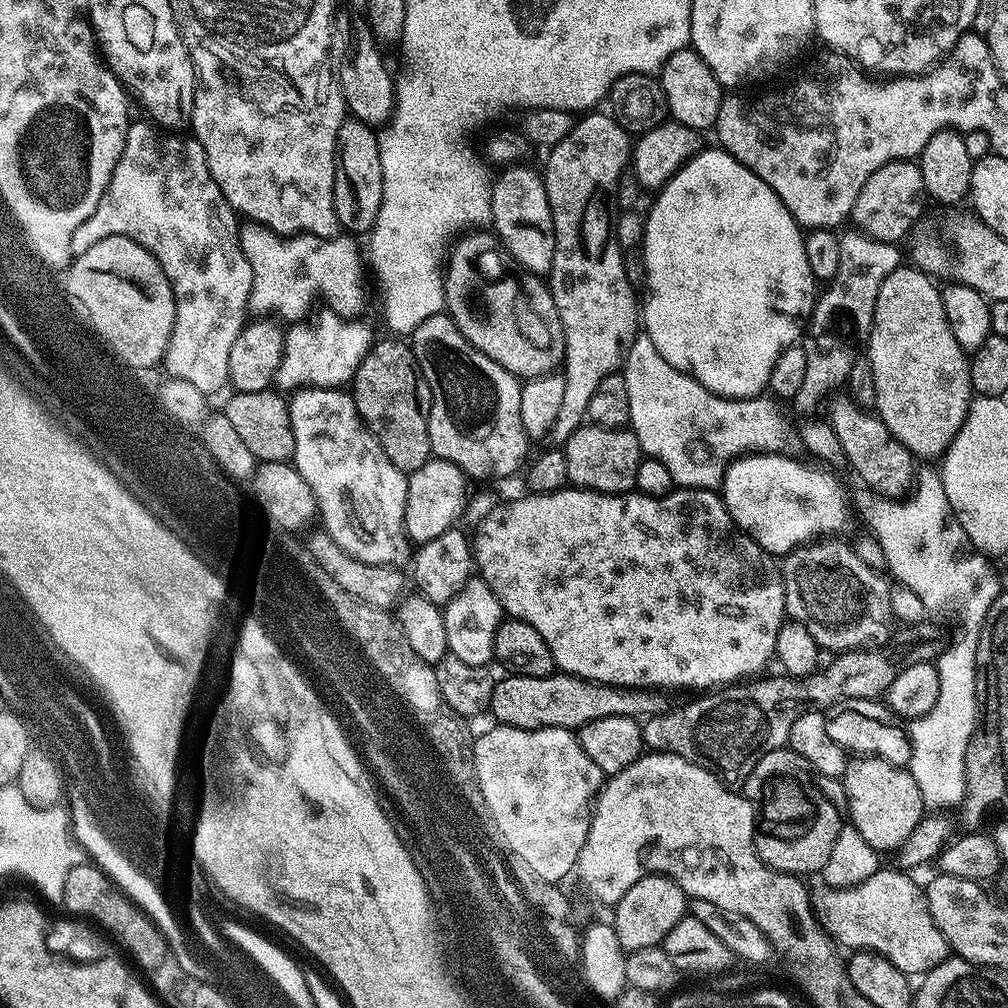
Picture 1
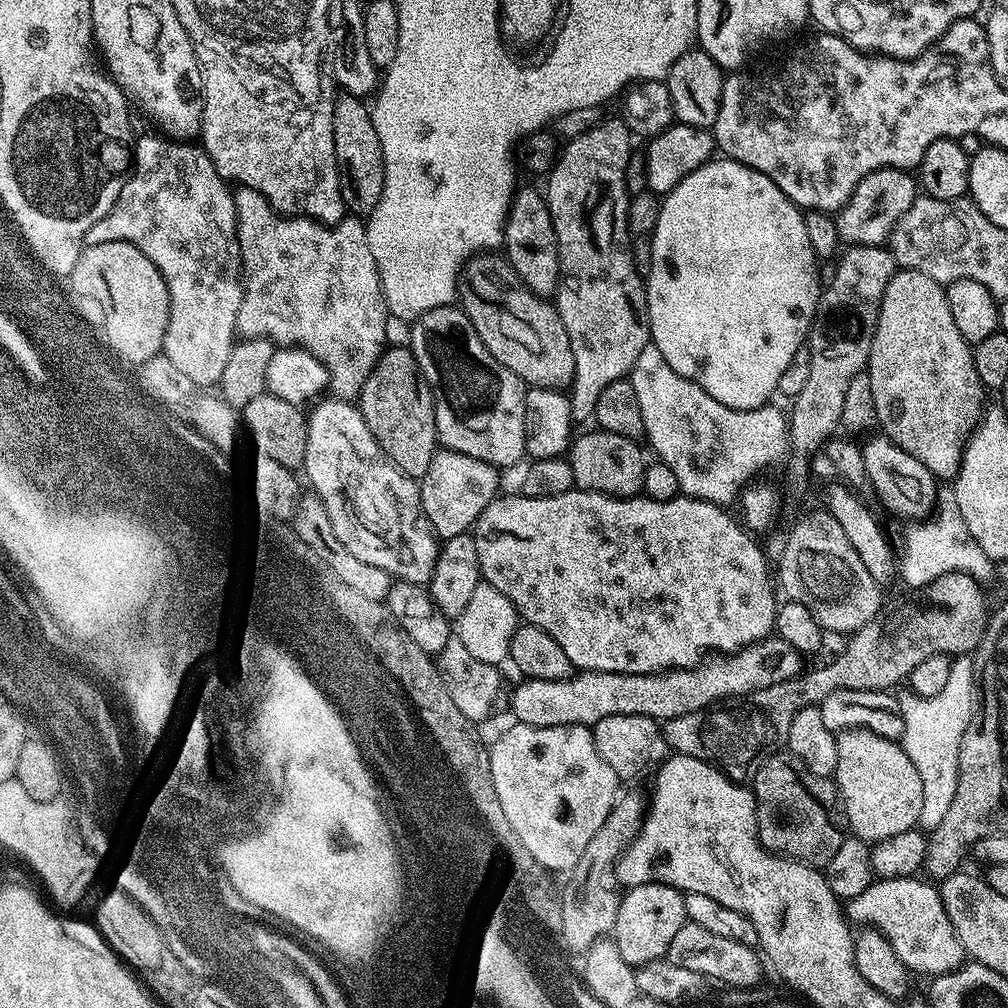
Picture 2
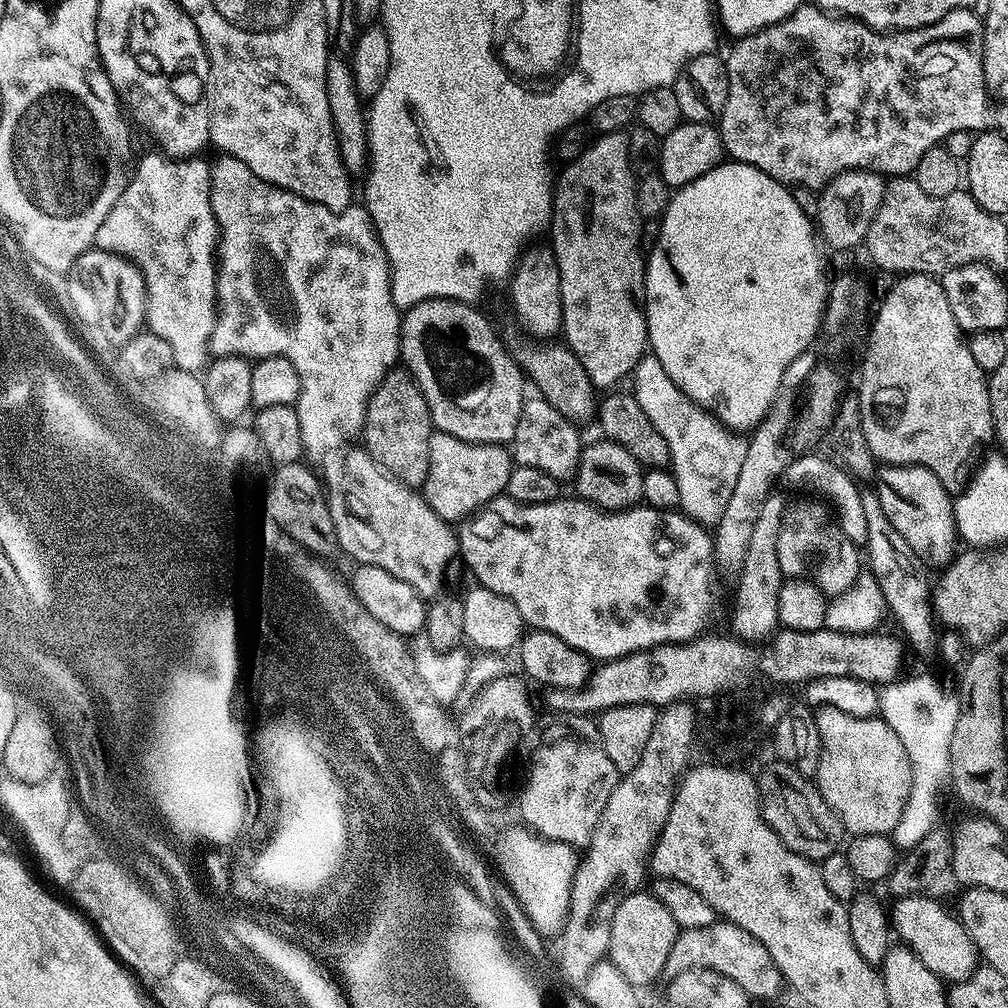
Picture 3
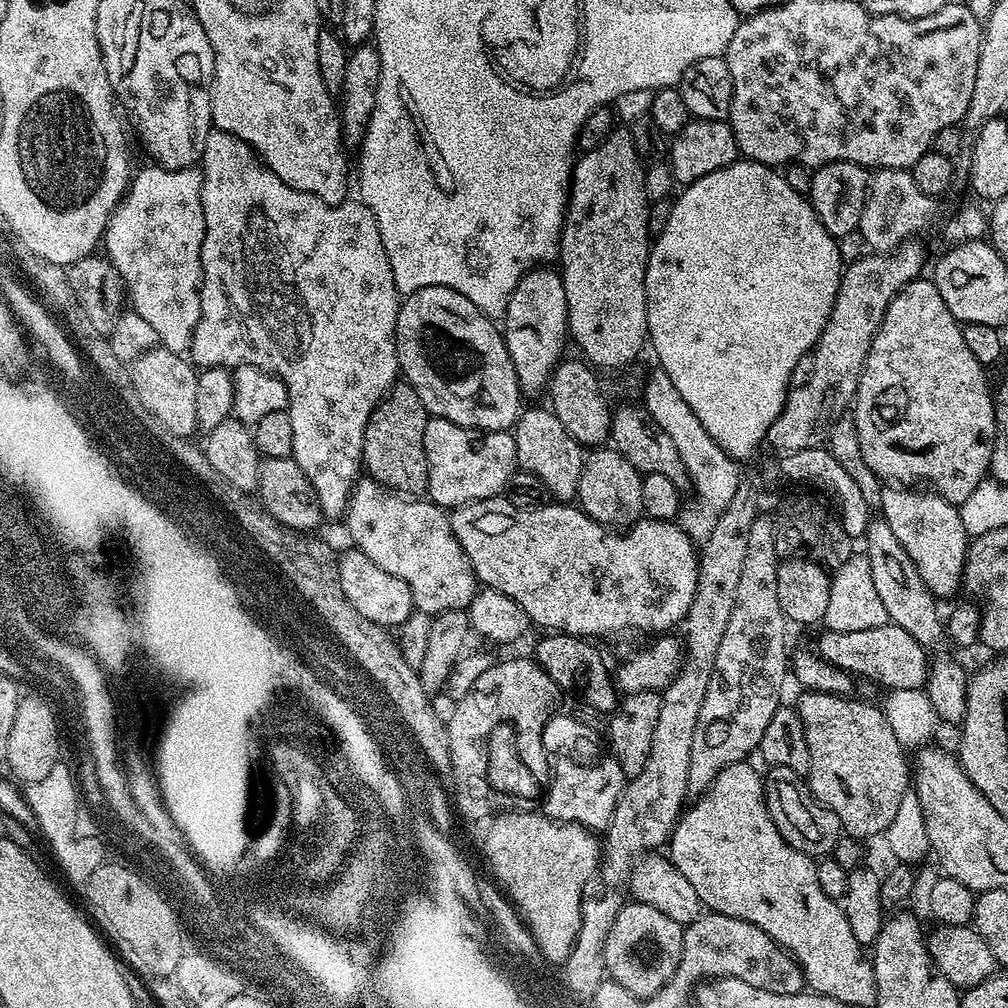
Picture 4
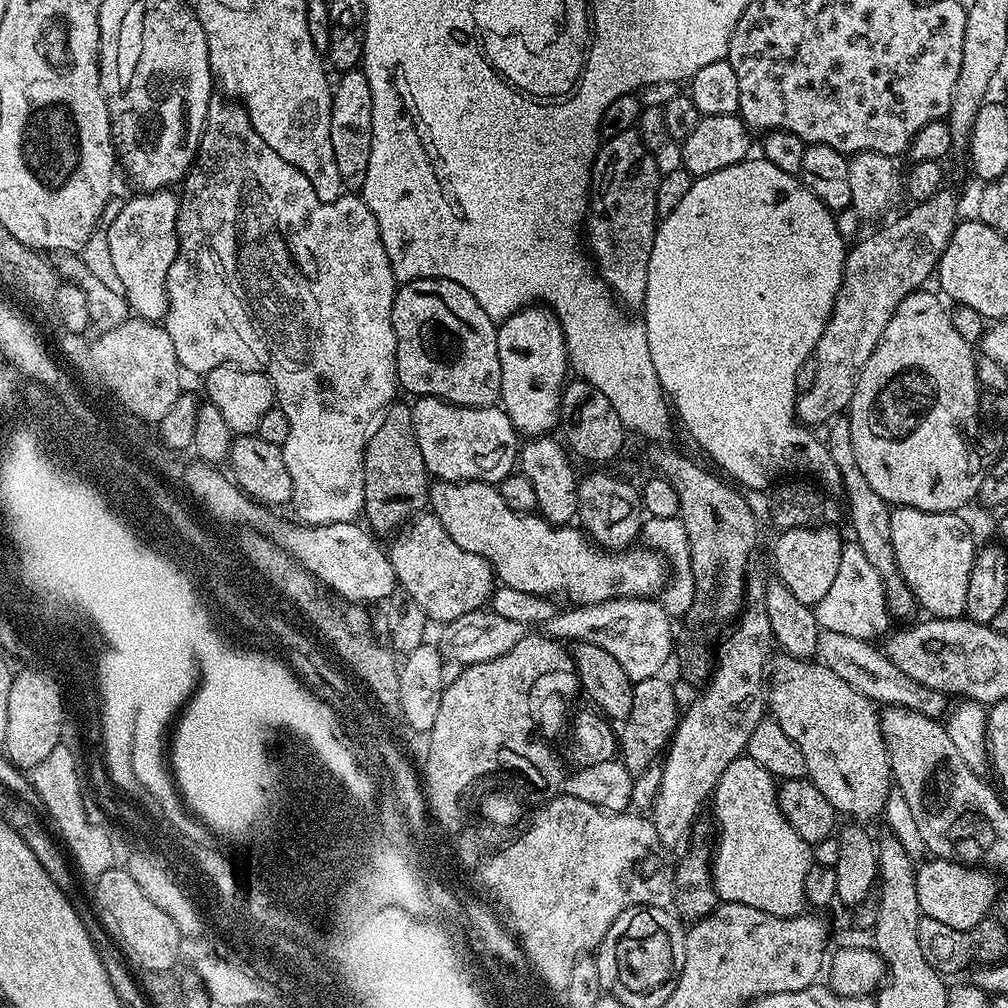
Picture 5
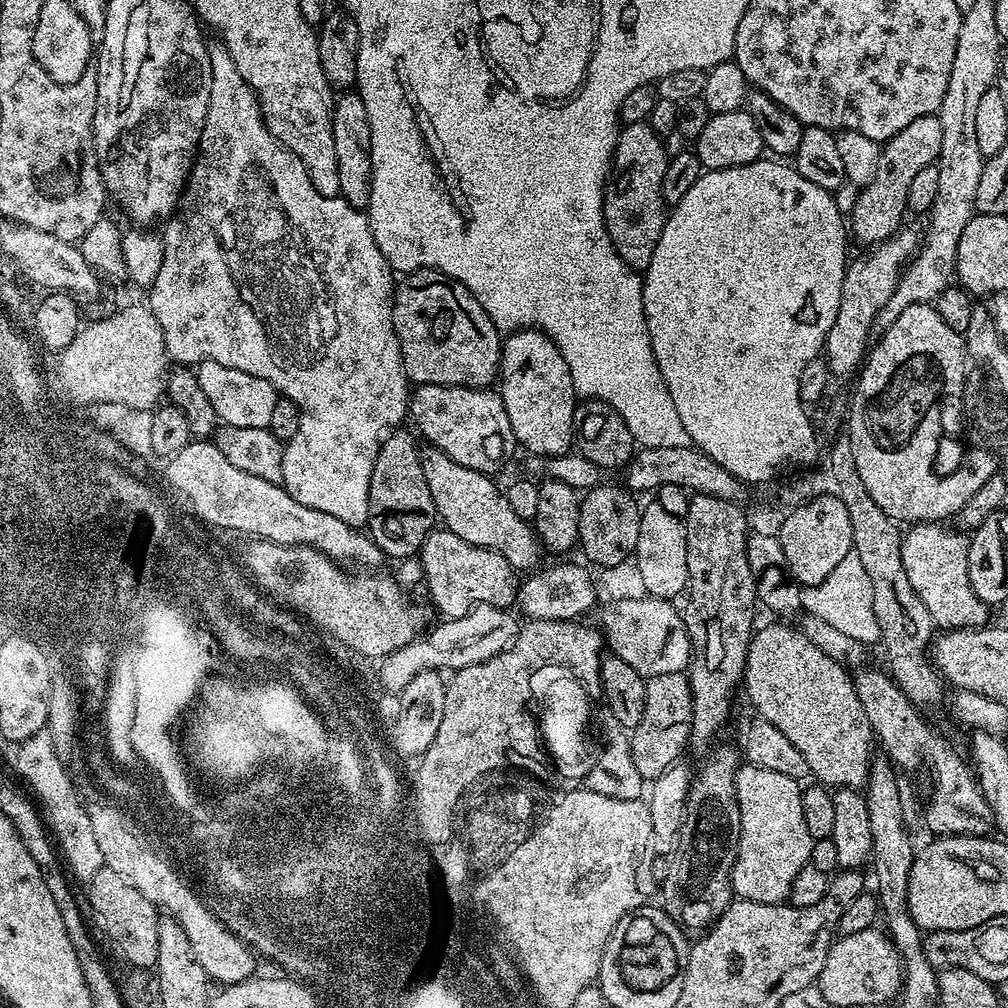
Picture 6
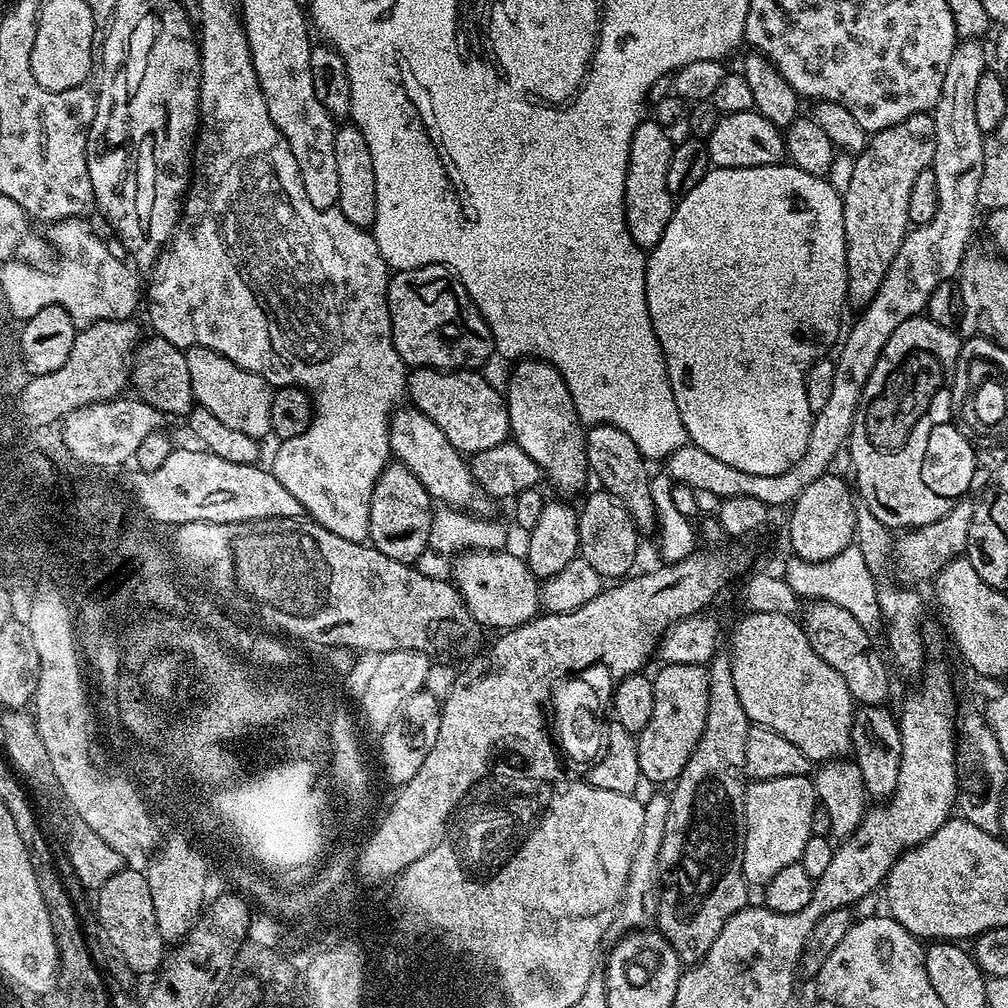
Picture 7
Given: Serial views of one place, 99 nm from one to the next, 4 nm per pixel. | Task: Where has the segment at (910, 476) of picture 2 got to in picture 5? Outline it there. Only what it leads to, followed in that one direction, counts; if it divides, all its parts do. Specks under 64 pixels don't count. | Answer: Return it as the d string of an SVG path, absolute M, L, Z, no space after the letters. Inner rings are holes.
M899 506L892 508L890 518L890 542L894 546L894 558L900 571L900 576L906 582L906 586L914 594L917 605L924 608L929 617L938 620L955 620L964 616L966 606L966 590L968 589L967 574L972 571L978 543L972 537L972 532L968 529L968 524L963 520L963 515L955 512L927 512L917 508L902 508Z

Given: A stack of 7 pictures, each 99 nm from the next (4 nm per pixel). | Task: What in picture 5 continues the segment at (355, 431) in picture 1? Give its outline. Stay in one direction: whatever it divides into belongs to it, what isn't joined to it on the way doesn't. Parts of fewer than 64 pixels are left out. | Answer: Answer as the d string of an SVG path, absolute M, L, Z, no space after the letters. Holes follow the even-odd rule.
M417 516L404 534L390 548L388 561L392 563L397 585L418 602L429 621L447 622L462 618L462 614L481 611L491 601L494 573L486 558L470 554L470 550L462 550L462 546L446 534L437 516Z

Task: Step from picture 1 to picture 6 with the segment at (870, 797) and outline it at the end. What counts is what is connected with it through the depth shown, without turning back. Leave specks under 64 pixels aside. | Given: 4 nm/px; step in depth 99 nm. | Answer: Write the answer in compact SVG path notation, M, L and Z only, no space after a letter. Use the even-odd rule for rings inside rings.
M784 622L772 623L776 624L757 627L753 631L744 667L742 688L748 691L748 700L756 707L755 715L770 722L770 726L778 726L778 730L786 734L786 739L802 753L802 758L806 758L809 773L819 783L832 790L863 789L868 778L868 765L874 755L874 737L866 710L862 710L862 702L858 702L852 676L847 672L849 669L830 658L829 654L824 654L795 627L787 628Z

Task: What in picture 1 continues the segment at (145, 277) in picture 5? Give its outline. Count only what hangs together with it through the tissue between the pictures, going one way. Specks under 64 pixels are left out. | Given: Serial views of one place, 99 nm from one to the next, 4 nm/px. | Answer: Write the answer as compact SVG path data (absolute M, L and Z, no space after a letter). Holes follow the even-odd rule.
M133 119L129 123L124 149L102 194L102 202L98 202L98 210L74 230L70 250L73 257L81 256L94 246L94 242L102 242L102 238L111 236L125 236L150 250L171 282L176 299L176 322L168 353L162 361L163 371L169 376L177 376L182 382L190 382L202 392L216 394L223 384L229 383L230 346L234 346L234 338L238 338L250 316L252 267L246 262L246 254L240 245L242 224L226 202L218 182L214 182L200 143L191 135L173 134L161 130L151 119L143 119Z

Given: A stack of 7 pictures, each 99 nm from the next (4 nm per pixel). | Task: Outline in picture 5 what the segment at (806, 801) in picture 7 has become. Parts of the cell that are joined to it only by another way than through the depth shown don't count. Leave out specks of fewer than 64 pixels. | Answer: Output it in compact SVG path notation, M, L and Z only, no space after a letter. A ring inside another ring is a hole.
M746 754L726 766L710 800L710 808L712 804L716 811L714 824L718 829L712 857L712 885L716 887L716 895L723 903L754 906L754 910L766 910L766 914L775 916L798 916L806 908L804 883L806 874L814 866L812 848L802 838L798 838L794 826L786 822L778 806L777 787L773 776Z

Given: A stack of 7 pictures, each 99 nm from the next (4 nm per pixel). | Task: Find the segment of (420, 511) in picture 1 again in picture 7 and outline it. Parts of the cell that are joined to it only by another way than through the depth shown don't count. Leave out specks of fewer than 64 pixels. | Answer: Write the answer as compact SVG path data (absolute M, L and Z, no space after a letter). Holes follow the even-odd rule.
M414 368L406 376L406 396L409 401L461 454L485 452L509 439L508 406L505 397L476 370L445 370Z

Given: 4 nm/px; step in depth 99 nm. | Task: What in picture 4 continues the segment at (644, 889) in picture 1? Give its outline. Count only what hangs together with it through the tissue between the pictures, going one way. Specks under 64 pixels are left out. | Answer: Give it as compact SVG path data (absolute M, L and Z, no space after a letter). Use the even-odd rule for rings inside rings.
M648 902L636 903L640 904L625 903L614 918L608 941L604 943L604 967L607 975L622 986L626 986L630 994L647 998L658 994L658 990L662 990L662 986L666 986L666 982L670 982L670 978L675 974L684 945L684 928L678 922L674 922L674 918L670 918L663 907L655 903L654 905L644 904Z

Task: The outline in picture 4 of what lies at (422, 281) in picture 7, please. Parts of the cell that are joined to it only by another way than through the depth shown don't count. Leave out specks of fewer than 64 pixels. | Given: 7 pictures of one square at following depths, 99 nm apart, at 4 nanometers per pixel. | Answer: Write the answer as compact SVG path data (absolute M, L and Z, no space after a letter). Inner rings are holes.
M426 286L422 290L411 292L408 296L403 297L396 319L396 353L400 363L399 375L412 385L418 398L422 398L422 406L428 411L429 417L446 418L458 426L478 428L482 432L502 432L511 429L520 419L522 393L518 374L514 370L514 362L510 362L510 354L504 345L501 329L497 325L495 328L492 324L495 324L493 317L482 314L482 310L478 310L478 306L474 306L474 302L470 302L470 298L466 298L466 294L458 294L458 290L450 290L446 286Z

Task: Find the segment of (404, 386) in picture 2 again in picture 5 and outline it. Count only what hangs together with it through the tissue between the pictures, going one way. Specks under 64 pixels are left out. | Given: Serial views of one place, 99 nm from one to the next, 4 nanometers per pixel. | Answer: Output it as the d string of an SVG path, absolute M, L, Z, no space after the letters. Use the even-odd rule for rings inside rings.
M392 406L383 413L376 430L364 448L364 511L363 519L373 533L403 529L416 519L430 504L428 468L418 450L412 425L412 409ZM384 420L384 421L383 421ZM405 523L405 524L404 524ZM404 524L404 525L403 525Z

